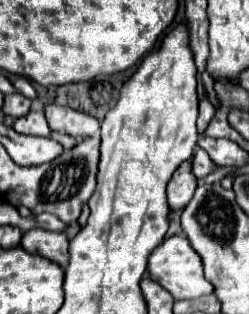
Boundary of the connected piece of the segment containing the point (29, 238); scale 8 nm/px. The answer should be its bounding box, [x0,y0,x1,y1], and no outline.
[21,229,69,267]

